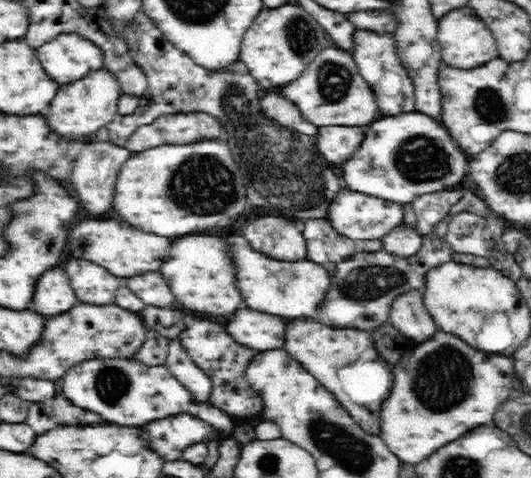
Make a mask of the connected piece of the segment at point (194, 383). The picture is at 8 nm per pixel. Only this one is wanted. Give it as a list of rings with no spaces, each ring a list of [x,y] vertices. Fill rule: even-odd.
[[[180,338],[170,340],[170,354],[166,366],[193,393],[193,398],[201,402],[208,401],[211,379],[197,367]]]

